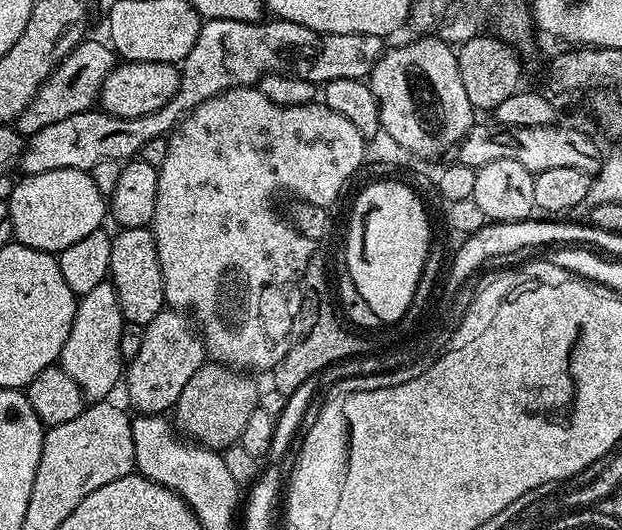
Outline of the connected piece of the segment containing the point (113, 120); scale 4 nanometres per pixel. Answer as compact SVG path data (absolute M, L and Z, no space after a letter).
M274 17L267 21L249 23L248 21L220 21L219 19L207 19L203 22L200 33L196 37L196 45L188 49L180 64L180 85L177 93L156 113L144 113L144 117L116 117L101 109L91 109L84 113L76 113L72 117L64 117L64 121L56 121L56 125L44 125L40 133L29 136L26 139L26 147L22 150L16 162L17 169L22 175L35 175L52 169L80 169L90 171L100 161L116 159L129 161L141 152L148 141L155 137L169 136L170 132L178 126L183 115L187 115L196 105L208 101L221 91L227 91L233 87L252 87L261 84L266 75L295 75L304 81L315 85L325 85L328 81L336 81L340 77L352 77L353 79L366 79L374 64L384 54L383 36L381 35L357 35L356 33L340 33L329 35L323 31L313 31L304 25L289 23L283 19Z

